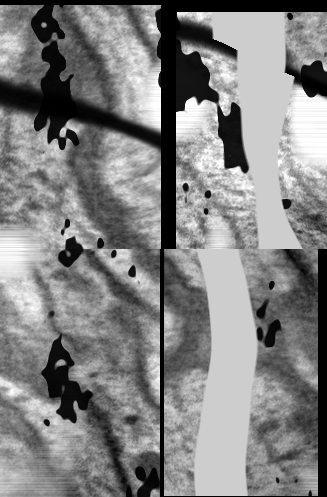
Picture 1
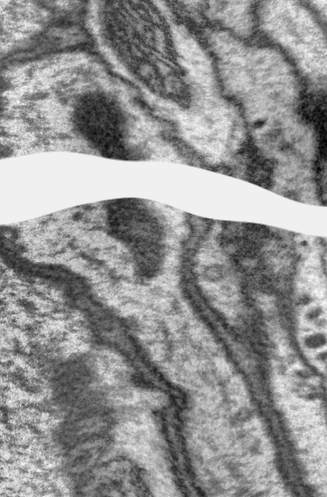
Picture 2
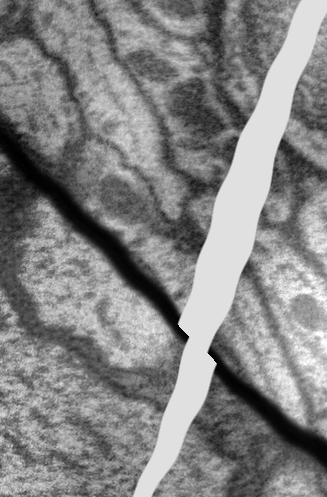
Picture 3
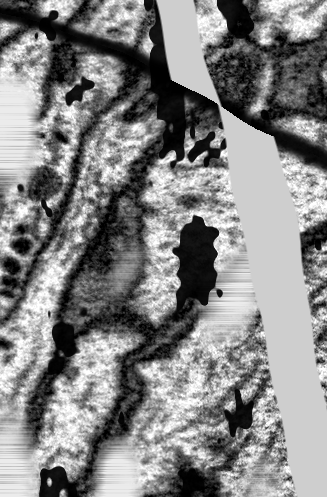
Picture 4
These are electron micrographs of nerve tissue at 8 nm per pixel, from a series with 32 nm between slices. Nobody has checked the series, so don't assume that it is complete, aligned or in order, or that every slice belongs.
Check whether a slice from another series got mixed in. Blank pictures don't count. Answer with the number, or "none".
none

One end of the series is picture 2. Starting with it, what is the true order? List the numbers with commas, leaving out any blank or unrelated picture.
2, 4, 1, 3

